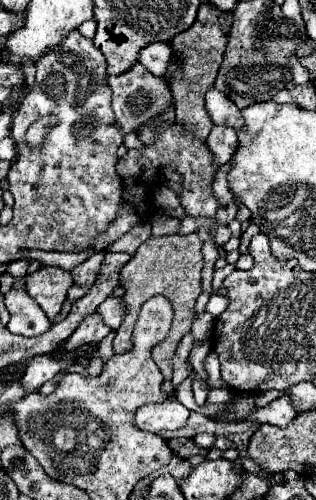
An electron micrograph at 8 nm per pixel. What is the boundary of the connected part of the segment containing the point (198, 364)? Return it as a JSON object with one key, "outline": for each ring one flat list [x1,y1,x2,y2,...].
{"outline":[[202,340,202,342,198,342,196,346,192,346,192,352,190,352,190,362,192,362,192,368,198,372,198,376,202,378,202,380,206,380,206,374,204,374,204,358,206,358,206,354,212,350,212,346,210,346,210,342,208,340]]}

